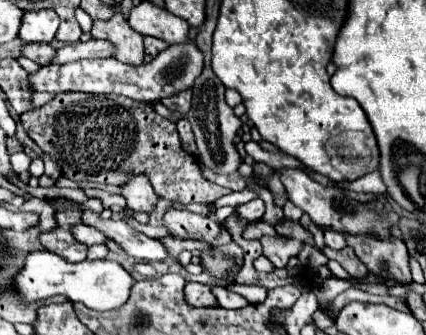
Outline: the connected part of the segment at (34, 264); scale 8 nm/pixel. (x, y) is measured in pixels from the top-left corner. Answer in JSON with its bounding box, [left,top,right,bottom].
[17,252,133,312]

